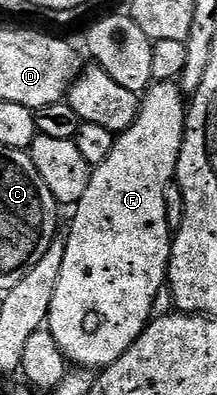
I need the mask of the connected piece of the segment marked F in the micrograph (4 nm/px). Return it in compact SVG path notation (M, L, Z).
M162 81L153 84L151 88L143 94L140 110L132 120L132 126L125 129L113 140L110 155L101 165L95 166L91 170L88 186L82 195L82 199L74 206L76 214L72 217L72 230L66 233L65 258L62 260L61 273L58 275L57 287L53 293L53 301L50 303L49 313L46 320L46 327L54 335L58 347L64 353L73 366L83 367L88 371L103 371L109 365L115 363L144 333L144 326L148 324L153 316L152 304L156 301L156 292L163 290L168 276L168 260L172 254L173 230L168 224L168 208L164 198L164 189L175 178L176 164L180 158L180 148L184 141L184 123L186 120L186 97L180 94L179 84L176 81Z

